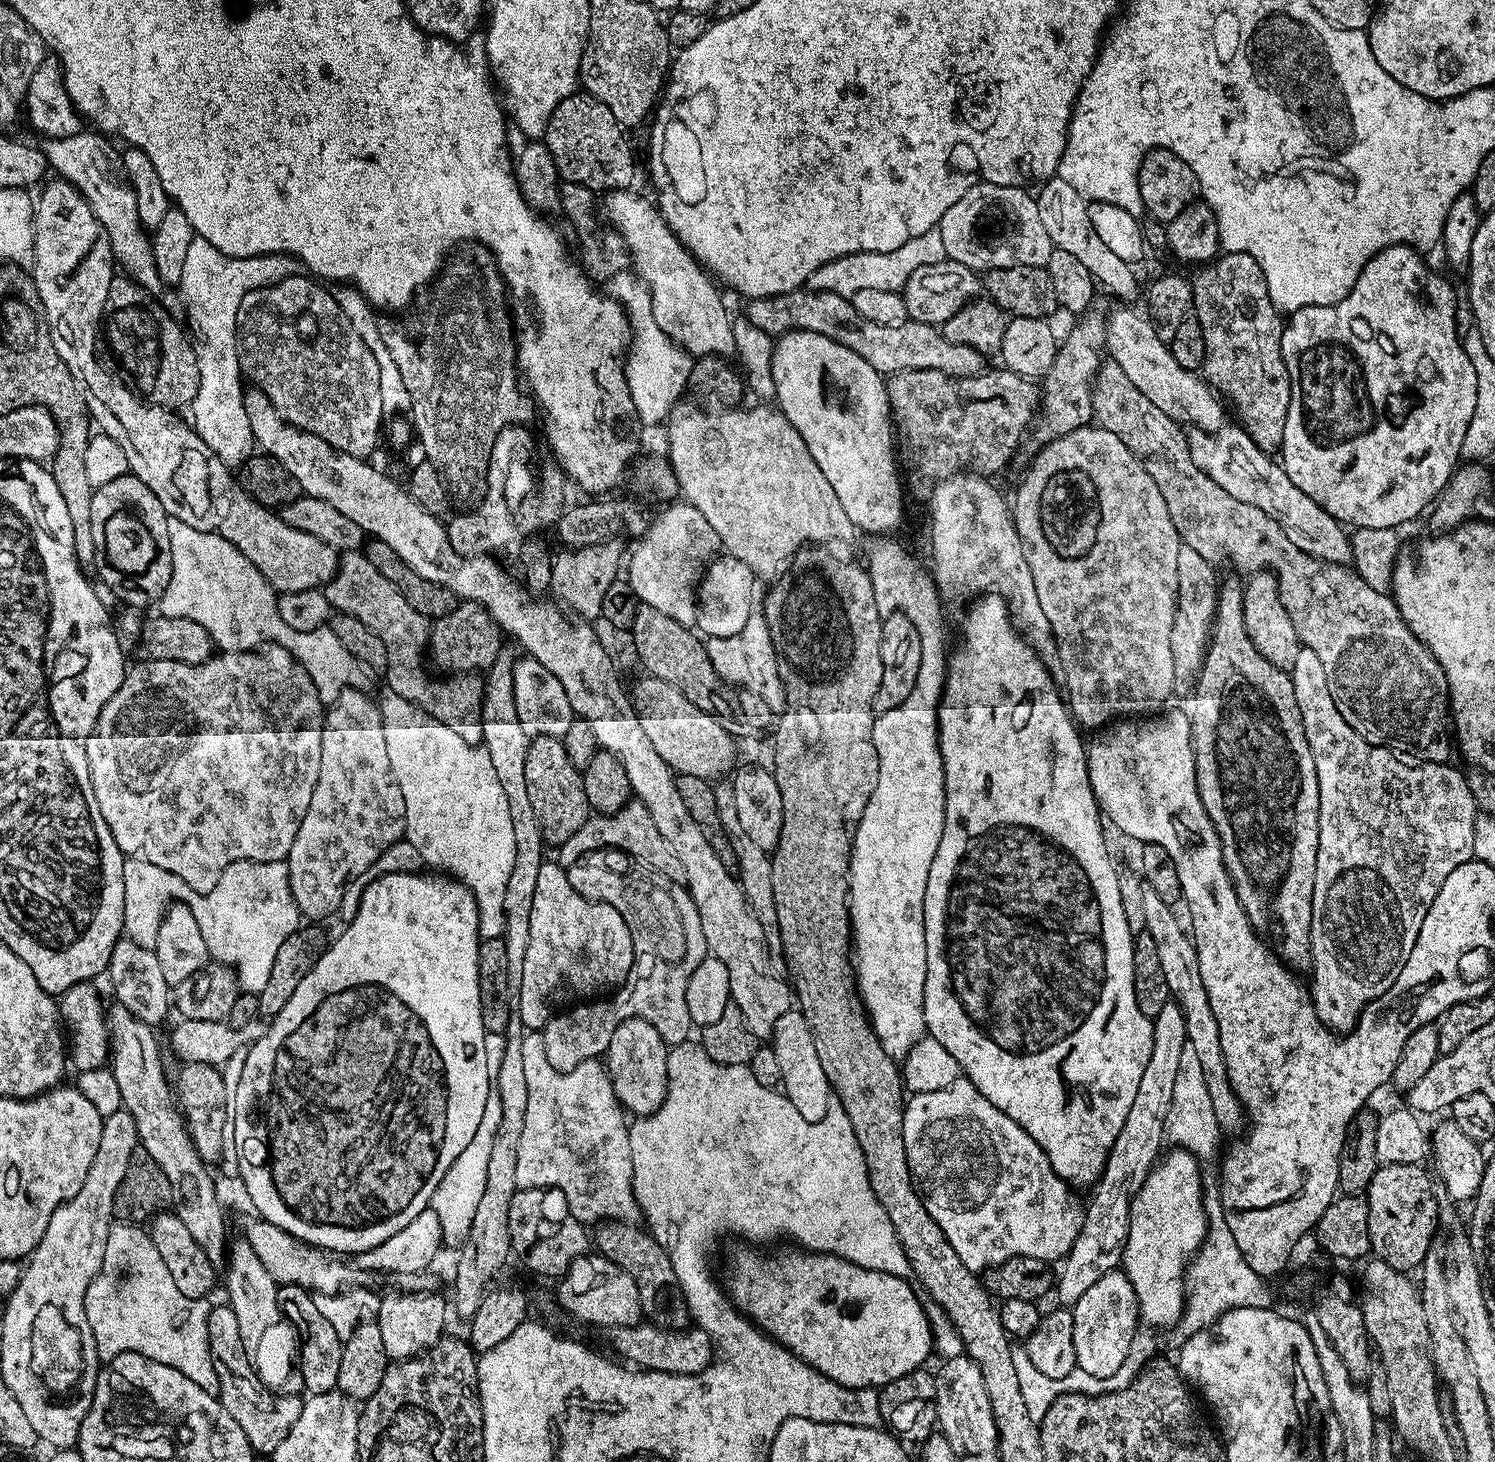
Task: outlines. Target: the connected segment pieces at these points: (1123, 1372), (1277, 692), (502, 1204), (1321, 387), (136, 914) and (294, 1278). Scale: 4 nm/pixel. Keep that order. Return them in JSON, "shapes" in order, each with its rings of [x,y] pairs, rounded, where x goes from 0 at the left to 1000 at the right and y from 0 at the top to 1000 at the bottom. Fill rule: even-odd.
{"shapes":[[[[765,911],[761,912],[756,921],[756,925],[751,934],[747,936],[746,939],[741,943],[732,943],[730,940],[726,938],[721,935],[713,940],[712,943],[704,943],[698,940],[697,937],[692,936],[692,932],[690,931],[687,924],[684,921],[678,921],[676,929],[678,934],[678,938],[680,939],[681,949],[683,951],[684,958],[686,961],[687,967],[689,968],[690,972],[694,974],[699,969],[700,964],[708,955],[712,955],[713,953],[726,953],[727,955],[736,955],[737,953],[745,953],[748,951],[753,950],[759,943],[760,943],[763,936],[771,928],[771,925],[773,922],[773,917]]],[[[828,396],[821,397],[815,400],[816,408],[813,412],[813,423],[809,434],[809,440],[805,449],[805,458],[797,474],[797,484],[797,510],[800,516],[800,534],[801,542],[804,546],[804,551],[807,551],[807,557],[809,557],[809,562],[812,562],[812,568],[817,579],[817,587],[820,595],[824,601],[825,609],[828,611],[828,617],[831,617],[831,622],[833,622],[833,628],[841,640],[850,648],[852,653],[865,666],[874,666],[878,661],[878,648],[876,647],[876,631],[878,630],[878,615],[879,614],[879,592],[882,590],[882,527],[879,524],[879,516],[876,516],[876,510],[874,508],[874,499],[870,493],[868,477],[866,477],[866,466],[864,462],[855,456],[847,453],[844,447],[841,447],[839,439],[836,439],[836,434],[833,434],[833,424],[831,423],[831,409],[832,400]]],[[[343,696],[340,700],[338,711],[340,718],[336,724],[334,733],[330,737],[330,744],[334,746],[334,767],[330,769],[332,778],[328,787],[328,798],[325,800],[325,814],[318,823],[317,836],[314,844],[307,854],[308,863],[305,865],[305,876],[302,878],[302,891],[310,902],[315,902],[322,891],[324,884],[330,878],[329,874],[343,858],[341,850],[341,819],[346,815],[346,781],[349,781],[349,770],[352,770],[352,729],[349,728],[349,713],[352,708],[351,700]]],[[[933,167],[930,168],[927,171],[924,171],[922,174],[919,174],[919,176],[916,176],[916,179],[914,179],[914,182],[911,185],[911,187],[908,187],[908,193],[906,193],[906,196],[903,198],[903,201],[900,201],[900,204],[898,204],[894,208],[890,208],[890,209],[874,209],[873,211],[869,211],[867,213],[864,214],[861,217],[859,228],[858,228],[858,245],[860,248],[860,253],[862,254],[862,258],[863,259],[863,280],[860,283],[860,297],[859,298],[859,305],[858,307],[858,318],[862,325],[863,329],[866,330],[868,332],[869,335],[871,335],[872,338],[875,338],[876,341],[887,349],[887,351],[891,352],[894,356],[899,360],[903,360],[905,362],[908,361],[933,361],[936,362],[936,358],[942,358],[946,353],[952,354],[953,351],[958,347],[959,344],[963,337],[967,332],[969,328],[971,326],[971,324],[974,322],[975,318],[977,317],[978,313],[977,308],[978,308],[978,302],[981,299],[981,291],[983,290],[983,286],[986,284],[986,278],[988,277],[988,256],[986,254],[985,248],[981,244],[981,239],[979,239],[978,227],[976,224],[974,225],[974,200],[971,198],[971,194],[966,189],[963,189],[959,184],[955,183],[955,181],[952,178],[951,173],[946,170],[944,170],[942,167]],[[910,228],[914,228],[914,231],[919,231],[919,263],[916,263],[916,257],[915,257],[915,252],[914,252],[914,248],[910,245],[908,239],[906,238],[906,235],[903,234],[904,231],[910,231]]],[[[84,588],[82,595],[83,604],[83,637],[92,647],[104,649],[110,624],[116,617],[126,618],[135,633],[140,655],[144,659],[152,659],[158,664],[161,679],[173,680],[181,670],[183,655],[189,644],[201,634],[201,621],[194,609],[194,598],[191,589],[170,590],[160,588],[151,592],[146,601],[146,606],[140,610],[130,610],[114,595],[100,590]]],[[[168,830],[163,834],[163,847],[170,852],[170,858],[173,858],[175,866],[178,866],[178,871],[183,874],[185,879],[196,878],[205,881],[207,884],[211,885],[223,885],[231,883],[231,880],[239,878],[239,870],[237,867],[230,867],[229,861],[220,858],[217,855],[212,855],[202,848],[198,848],[191,841],[183,839],[179,834],[176,834],[173,830]]]]}

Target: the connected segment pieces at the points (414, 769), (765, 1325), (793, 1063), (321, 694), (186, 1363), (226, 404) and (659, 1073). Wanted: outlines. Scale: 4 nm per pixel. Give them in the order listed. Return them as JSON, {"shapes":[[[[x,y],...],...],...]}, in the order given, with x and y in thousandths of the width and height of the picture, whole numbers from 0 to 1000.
{"shapes":[[[[259,472],[255,473],[255,476],[253,476],[253,481],[256,488],[256,502],[258,502],[258,516],[261,518],[261,527],[264,527],[264,532],[269,540],[269,549],[272,549],[270,574],[280,582],[287,594],[302,598],[308,605],[312,606],[314,611],[317,611],[317,617],[320,620],[320,636],[322,643],[335,642],[338,636],[338,606],[341,603],[341,597],[344,596],[345,582],[344,581],[344,565],[341,563],[341,549],[338,546],[338,542],[336,541],[336,535],[333,535],[333,529],[328,521],[328,516],[323,510],[312,508],[312,505],[309,505],[309,502],[304,502],[304,499],[301,499],[301,497],[293,494],[290,490],[285,488],[272,477]]],[[[530,856],[532,856],[516,856],[512,862],[503,856],[495,856],[492,867],[487,870],[486,881],[490,892],[506,908],[536,929],[536,932],[567,949],[588,951],[598,945],[598,943],[603,943],[603,940],[609,940],[617,934],[615,932],[623,925],[623,908],[613,887],[613,882],[605,873],[579,869],[553,856]]],[[[530,691],[520,696],[515,715],[523,731],[523,746],[531,759],[534,759],[539,767],[547,767],[553,765],[555,758],[558,755],[558,748],[553,737],[553,732],[550,732],[550,724],[547,724],[547,715],[544,715],[543,702],[535,692]]],[[[113,355],[112,365],[114,365],[114,379],[115,380],[115,392],[111,404],[107,407],[106,411],[106,421],[114,423],[127,423],[127,425],[132,425],[138,434],[140,434],[142,441],[147,446],[167,446],[175,442],[184,442],[190,443],[205,458],[207,461],[207,466],[213,472],[213,477],[217,483],[221,483],[232,471],[240,473],[248,474],[249,460],[246,459],[231,442],[229,442],[227,436],[223,434],[221,429],[216,428],[207,433],[199,433],[189,424],[185,413],[186,406],[185,403],[178,398],[178,395],[151,368],[144,364],[136,364],[130,363],[130,360],[124,360],[124,357]]],[[[85,836],[75,837],[71,847],[71,858],[68,858],[68,866],[58,882],[56,893],[68,931],[76,930],[79,926],[85,925],[95,926],[103,932],[108,932],[108,934],[116,934],[116,937],[124,940],[127,945],[132,945],[135,951],[146,953],[146,940],[143,940],[143,932],[139,923],[140,890],[124,888],[124,885],[116,880],[114,869],[111,869],[101,845],[96,839]]],[[[134,248],[132,269],[127,275],[129,285],[128,287],[130,288],[130,292],[135,300],[135,302],[140,305],[140,308],[143,308],[143,311],[146,311],[146,313],[148,313],[148,316],[151,316],[156,321],[164,317],[170,309],[167,286],[165,286],[163,277],[164,266],[161,265],[161,260],[162,261],[162,255],[160,248]]],[[[426,695],[416,699],[411,705],[411,710],[408,710],[405,720],[407,737],[415,756],[423,764],[434,763],[443,756],[447,745],[447,718],[447,715],[445,714],[443,707],[440,707],[435,699]]]]}

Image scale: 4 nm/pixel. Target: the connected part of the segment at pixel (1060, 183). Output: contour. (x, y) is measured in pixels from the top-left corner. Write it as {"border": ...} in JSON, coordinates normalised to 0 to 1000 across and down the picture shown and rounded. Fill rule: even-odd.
{"border":[[[707,119],[698,124],[698,125],[695,127],[694,131],[692,132],[692,135],[693,140],[694,141],[694,149],[697,149],[697,155],[700,155],[700,160],[702,160],[702,163],[704,163],[704,166],[706,168],[706,169],[710,170],[710,171],[714,171],[715,174],[718,174],[718,176],[722,176],[722,179],[724,179],[726,182],[728,183],[729,187],[730,189],[732,189],[732,191],[733,191],[734,195],[735,195],[736,198],[742,197],[742,198],[744,199],[748,205],[749,205],[747,206],[757,207],[757,205],[759,205],[762,200],[763,202],[764,197],[762,197],[762,196],[760,195],[760,189],[759,187],[757,187],[757,185],[759,185],[758,181],[753,180],[751,176],[748,176],[748,174],[744,174],[744,172],[740,169],[740,166],[737,166],[737,163],[734,163],[734,157],[732,157],[732,155],[729,152],[729,146],[728,146],[728,137],[726,137],[724,133],[721,133],[721,130],[718,130],[718,127],[716,127],[716,124],[713,124],[711,122],[710,122],[710,120],[708,120],[708,119]]]}

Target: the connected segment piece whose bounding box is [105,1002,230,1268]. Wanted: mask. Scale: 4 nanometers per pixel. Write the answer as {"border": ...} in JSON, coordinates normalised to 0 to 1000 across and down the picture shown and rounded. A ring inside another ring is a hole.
{"border":[[[78,685],[72,689],[70,694],[74,710],[74,730],[82,748],[84,760],[90,765],[93,783],[110,801],[114,808],[115,828],[129,845],[132,852],[135,852],[141,865],[149,867],[152,864],[154,851],[150,830],[140,803],[141,801],[129,782],[116,746],[115,747],[111,737],[104,704],[92,698]]]}

